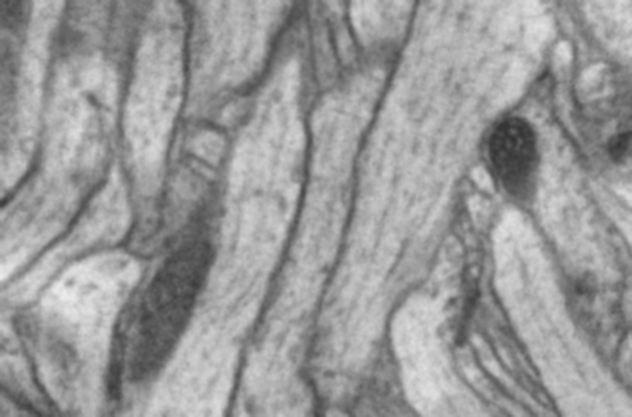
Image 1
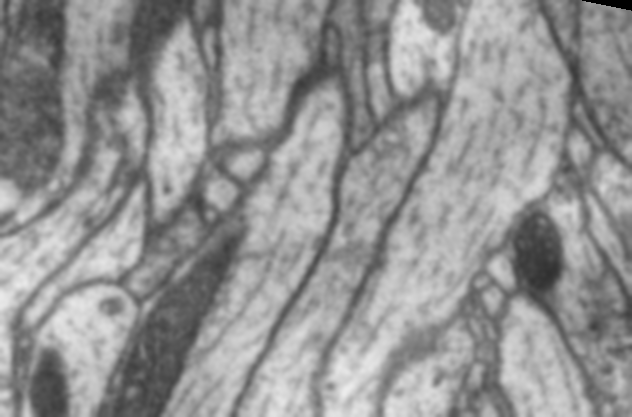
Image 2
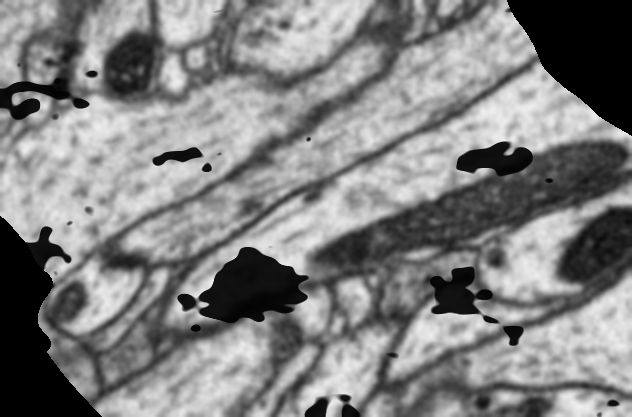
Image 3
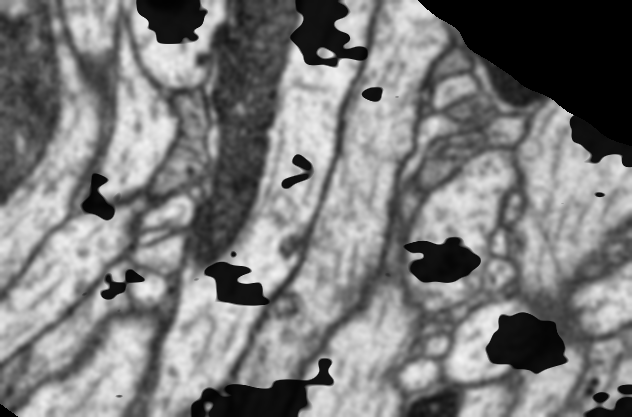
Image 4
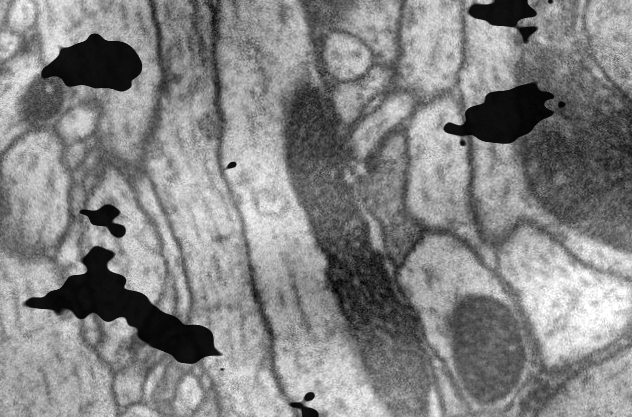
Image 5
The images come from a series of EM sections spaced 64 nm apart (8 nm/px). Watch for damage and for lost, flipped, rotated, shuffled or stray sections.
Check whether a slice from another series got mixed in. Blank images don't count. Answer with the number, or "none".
none

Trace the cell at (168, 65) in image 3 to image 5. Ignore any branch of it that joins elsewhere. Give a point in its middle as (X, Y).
(74, 126)

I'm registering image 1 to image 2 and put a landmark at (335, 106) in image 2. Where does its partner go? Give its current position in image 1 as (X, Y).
(305, 44)

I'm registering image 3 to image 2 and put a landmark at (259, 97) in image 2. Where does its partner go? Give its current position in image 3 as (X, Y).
(256, 338)

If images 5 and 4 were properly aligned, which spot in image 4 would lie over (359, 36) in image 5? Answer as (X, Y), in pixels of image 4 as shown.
(124, 299)

